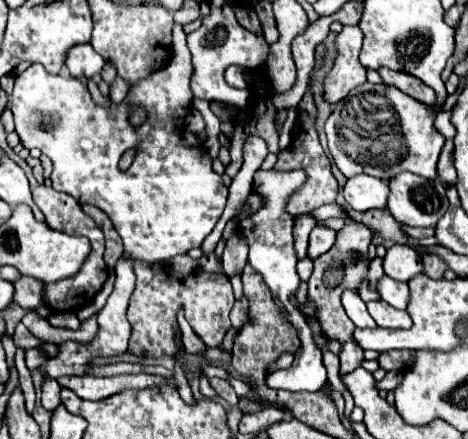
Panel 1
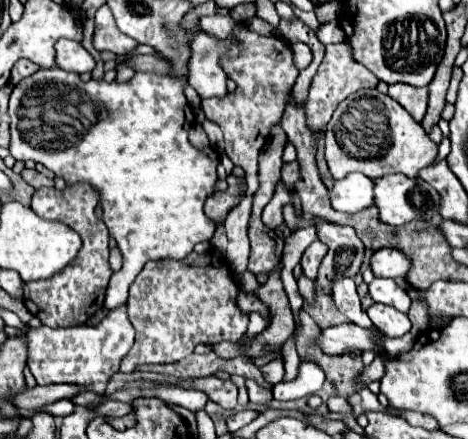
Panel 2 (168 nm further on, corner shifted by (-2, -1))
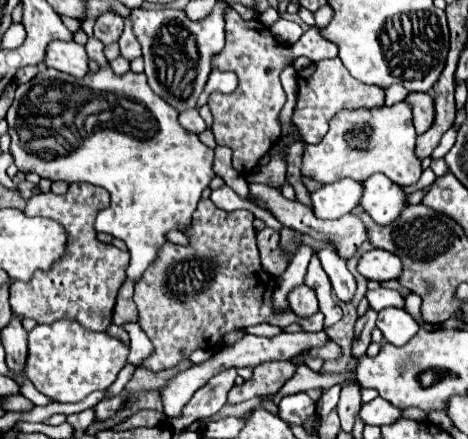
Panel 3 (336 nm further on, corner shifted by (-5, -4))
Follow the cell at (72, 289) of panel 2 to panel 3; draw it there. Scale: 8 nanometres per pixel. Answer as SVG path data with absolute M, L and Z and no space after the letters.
M72 184L66 194L56 196L52 192L36 194L28 200L26 216L52 218L66 230L66 252L54 268L36 272L28 282L12 282L10 286L10 308L20 318L34 318L38 324L52 324L62 318L74 318L84 328L94 332L106 332L112 324L112 312L116 294L126 280L126 268L130 254L102 244L96 238L94 218L102 208L108 208L110 196L104 188L92 184Z

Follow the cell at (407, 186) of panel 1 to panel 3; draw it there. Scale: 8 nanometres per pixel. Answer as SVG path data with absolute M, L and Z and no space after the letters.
M374 174L370 180L362 182L362 186L364 192L360 206L368 216L374 218L374 222L390 224L402 212L402 208L406 208L406 194L386 176Z

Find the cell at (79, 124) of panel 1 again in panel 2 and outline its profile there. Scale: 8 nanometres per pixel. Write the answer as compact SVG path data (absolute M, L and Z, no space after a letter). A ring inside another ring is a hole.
M41 69L31 77L21 79L9 99L9 115L11 115L11 155L21 161L33 159L35 163L43 163L57 177L61 177L67 185L87 183L91 185L103 203L103 221L109 229L109 235L121 245L123 267L113 273L105 307L115 309L127 301L129 285L135 281L143 265L151 259L183 259L193 247L201 241L211 241L215 233L215 221L211 221L203 213L205 199L215 193L217 185L217 165L219 153L213 147L195 149L189 143L189 129L195 123L195 113L185 97L187 81L185 77L169 77L169 75L153 75L153 73L135 73L135 77L127 83L105 83L87 81L83 83L77 73L67 73L63 69ZM33 87L67 87L73 93L73 103L79 109L59 109L59 103L27 103L23 109L23 97Z

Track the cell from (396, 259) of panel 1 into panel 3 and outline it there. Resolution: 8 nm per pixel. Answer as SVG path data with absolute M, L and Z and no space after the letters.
M374 248L374 250L362 254L362 258L358 260L358 272L366 280L376 280L376 282L396 280L402 272L402 262L398 256L394 256L386 250Z

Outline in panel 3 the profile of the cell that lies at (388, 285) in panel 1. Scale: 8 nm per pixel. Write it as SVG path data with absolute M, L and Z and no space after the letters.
M388 288L368 290L368 292L366 292L366 300L368 300L370 308L376 310L376 312L380 312L382 308L388 308L388 306L404 308L404 298L400 296L400 292L396 292L396 290L388 290Z

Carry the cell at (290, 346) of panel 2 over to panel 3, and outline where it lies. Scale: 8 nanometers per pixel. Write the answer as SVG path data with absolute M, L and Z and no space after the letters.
M298 366L296 374L284 384L284 388L274 395L274 402L279 404L280 400L286 394L294 394L294 392L306 392L310 388L318 388L318 390L328 390L334 384L344 384L344 382L356 382L356 376L350 374L316 374L312 372L308 366Z

